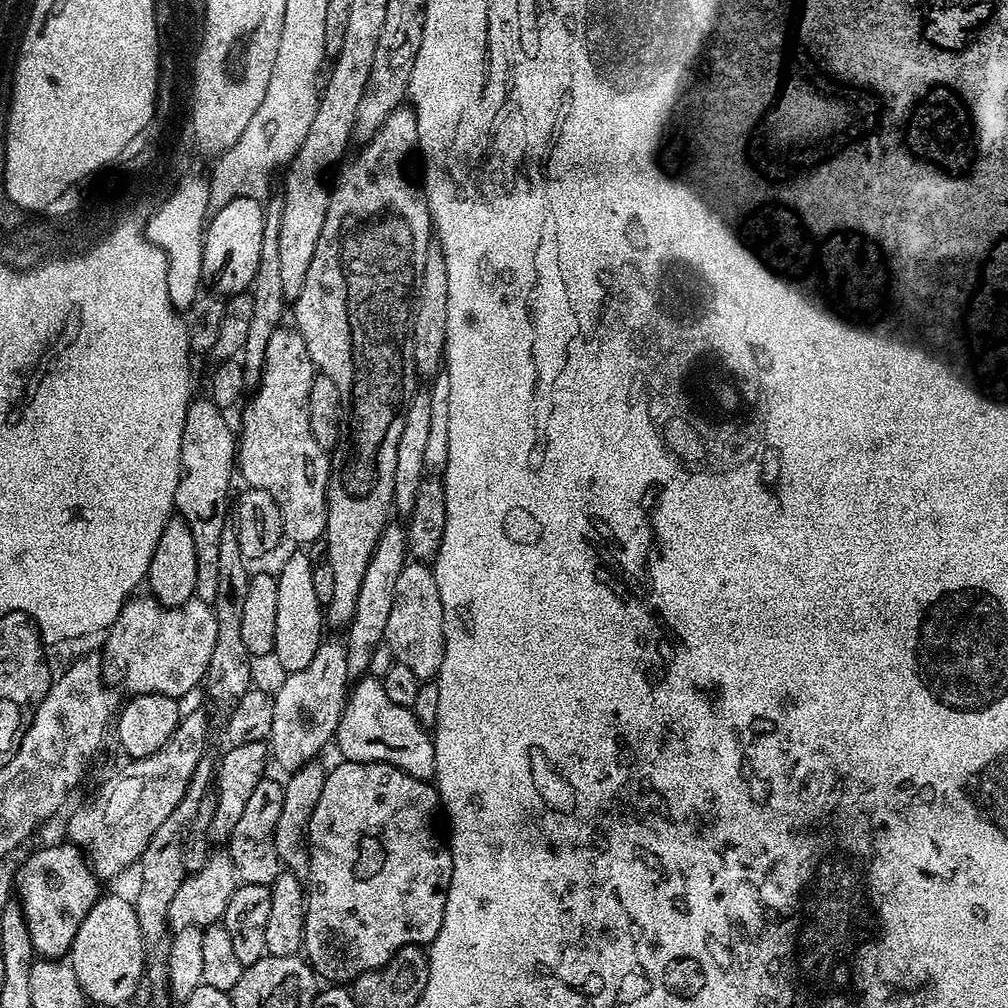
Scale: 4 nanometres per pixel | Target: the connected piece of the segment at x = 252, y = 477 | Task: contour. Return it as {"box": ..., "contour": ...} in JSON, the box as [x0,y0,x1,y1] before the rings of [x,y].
{"box":[238,328,330,546],"contour":[[[277,328],[270,338],[264,374],[255,389],[256,401],[245,410],[240,428],[238,424],[238,476],[245,480],[248,488],[266,490],[266,494],[270,494],[270,498],[278,502],[284,519],[284,534],[289,541],[292,539],[296,546],[308,546],[304,544],[319,541],[326,530],[330,456],[325,449],[318,446],[318,442],[314,442],[314,434],[310,430],[310,386],[318,369],[299,332],[288,328]]]}

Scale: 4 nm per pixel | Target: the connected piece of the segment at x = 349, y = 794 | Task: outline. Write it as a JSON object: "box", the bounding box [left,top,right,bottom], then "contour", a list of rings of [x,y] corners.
{"box":[303,760,452,982],"contour":[[[344,760],[336,769],[329,771],[324,777],[324,785],[322,786],[322,795],[318,798],[318,806],[314,806],[314,814],[310,818],[310,826],[308,827],[308,878],[306,881],[306,922],[304,923],[304,946],[303,955],[309,964],[312,965],[312,971],[317,977],[324,982],[351,982],[360,976],[363,972],[369,972],[375,968],[381,968],[390,960],[397,950],[405,948],[407,944],[419,944],[421,946],[431,945],[432,940],[438,934],[438,930],[442,930],[442,918],[444,917],[444,907],[446,906],[446,898],[450,890],[450,878],[452,877],[452,849],[449,841],[446,839],[445,833],[442,831],[442,805],[440,803],[440,793],[427,780],[419,780],[410,774],[406,774],[402,769],[395,768],[393,764],[363,764],[357,760]]]}

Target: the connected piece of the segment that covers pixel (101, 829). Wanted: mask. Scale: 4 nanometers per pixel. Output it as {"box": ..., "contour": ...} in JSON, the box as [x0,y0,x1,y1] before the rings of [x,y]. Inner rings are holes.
{"box":[67,710,210,877],"contour":[[[201,710],[185,717],[181,716],[179,726],[174,730],[174,734],[170,734],[162,750],[154,750],[154,754],[146,758],[129,759],[124,762],[128,764],[122,765],[109,780],[101,782],[100,789],[92,796],[92,804],[82,805],[69,818],[67,839],[86,853],[87,859],[91,861],[95,871],[101,877],[116,876],[123,868],[128,868],[131,864],[133,867],[146,850],[147,843],[150,842],[155,830],[166,821],[166,818],[170,817],[183,795],[186,794],[191,775],[194,774],[194,768],[198,765],[198,758],[202,758],[202,754],[210,748],[206,713],[207,711]]]}

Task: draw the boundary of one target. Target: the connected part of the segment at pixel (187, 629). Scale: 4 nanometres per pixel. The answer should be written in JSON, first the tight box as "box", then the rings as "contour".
{"box":[102,598,218,697],"contour":[[[129,598],[122,606],[118,618],[107,629],[108,641],[104,644],[102,660],[113,681],[121,680],[128,694],[166,694],[180,697],[188,690],[200,688],[208,675],[210,654],[214,650],[214,637],[218,634],[218,622],[212,613],[211,604],[198,599],[187,600],[177,608],[163,608],[157,600]]]}

